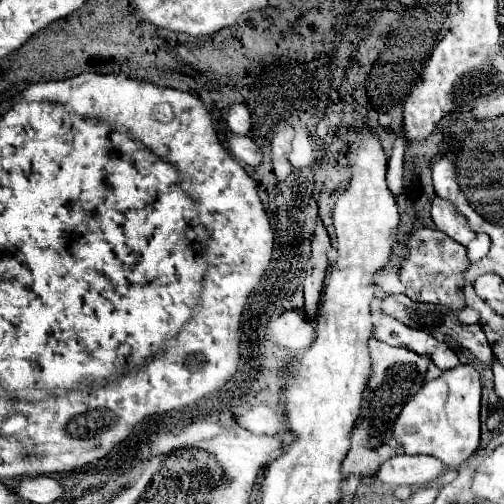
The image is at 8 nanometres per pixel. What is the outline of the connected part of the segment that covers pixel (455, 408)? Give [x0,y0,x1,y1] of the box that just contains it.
[392,365,480,467]

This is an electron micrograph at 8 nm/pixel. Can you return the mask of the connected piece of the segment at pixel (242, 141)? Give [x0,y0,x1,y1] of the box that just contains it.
[228,135,262,167]

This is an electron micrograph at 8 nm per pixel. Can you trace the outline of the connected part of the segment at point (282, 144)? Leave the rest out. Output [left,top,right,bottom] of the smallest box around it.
[271,123,296,181]

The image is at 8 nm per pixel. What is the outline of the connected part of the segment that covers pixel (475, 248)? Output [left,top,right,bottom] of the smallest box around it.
[466,233,490,263]

